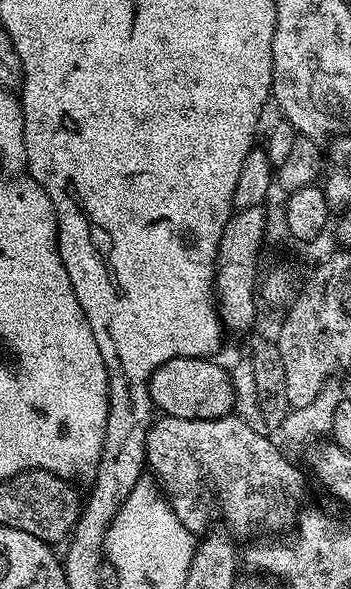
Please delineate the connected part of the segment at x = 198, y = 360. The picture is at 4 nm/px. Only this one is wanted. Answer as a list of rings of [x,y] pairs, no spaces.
[[[176,357],[149,377],[149,397],[158,414],[175,419],[219,419],[234,412],[233,379],[230,370],[207,357]]]

